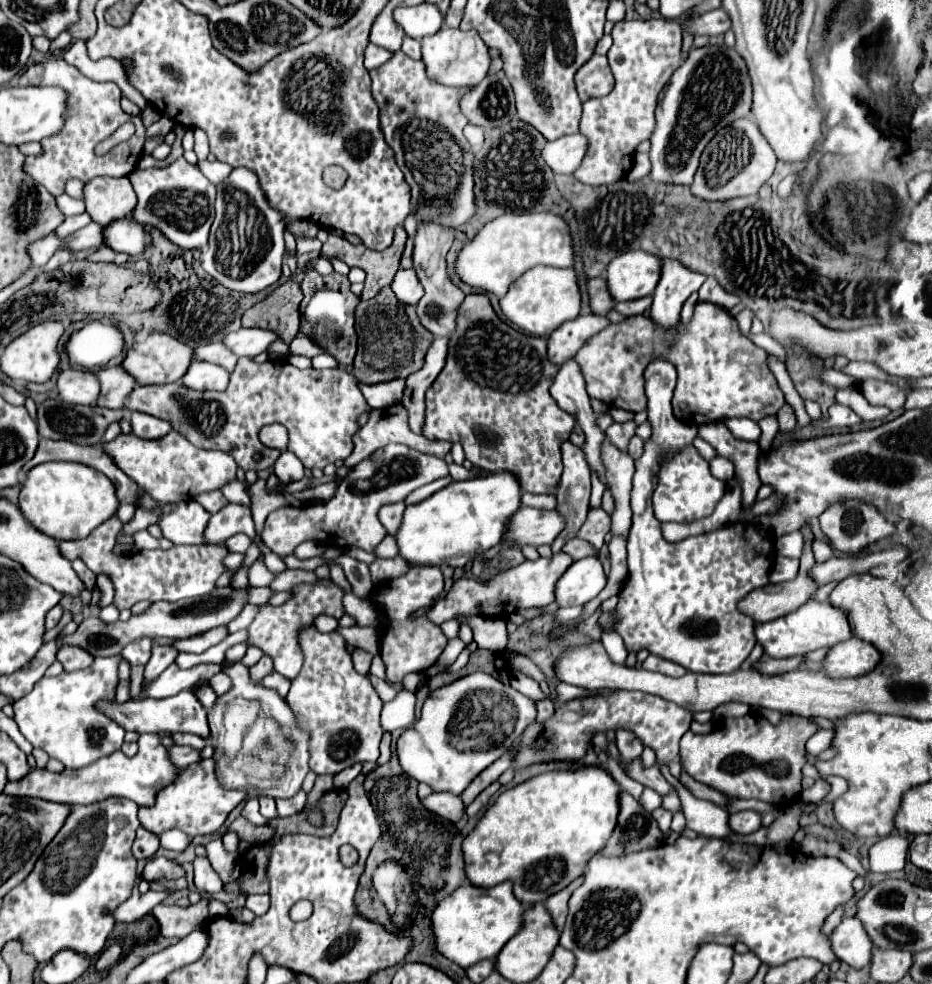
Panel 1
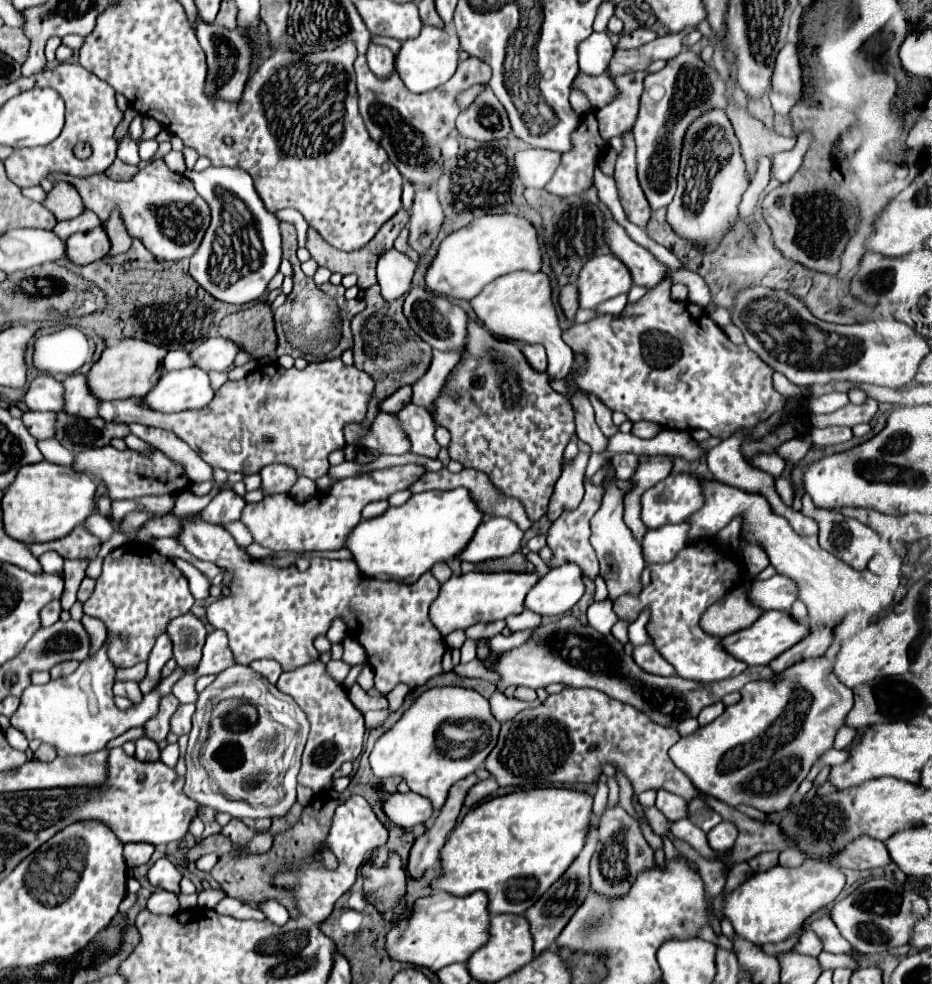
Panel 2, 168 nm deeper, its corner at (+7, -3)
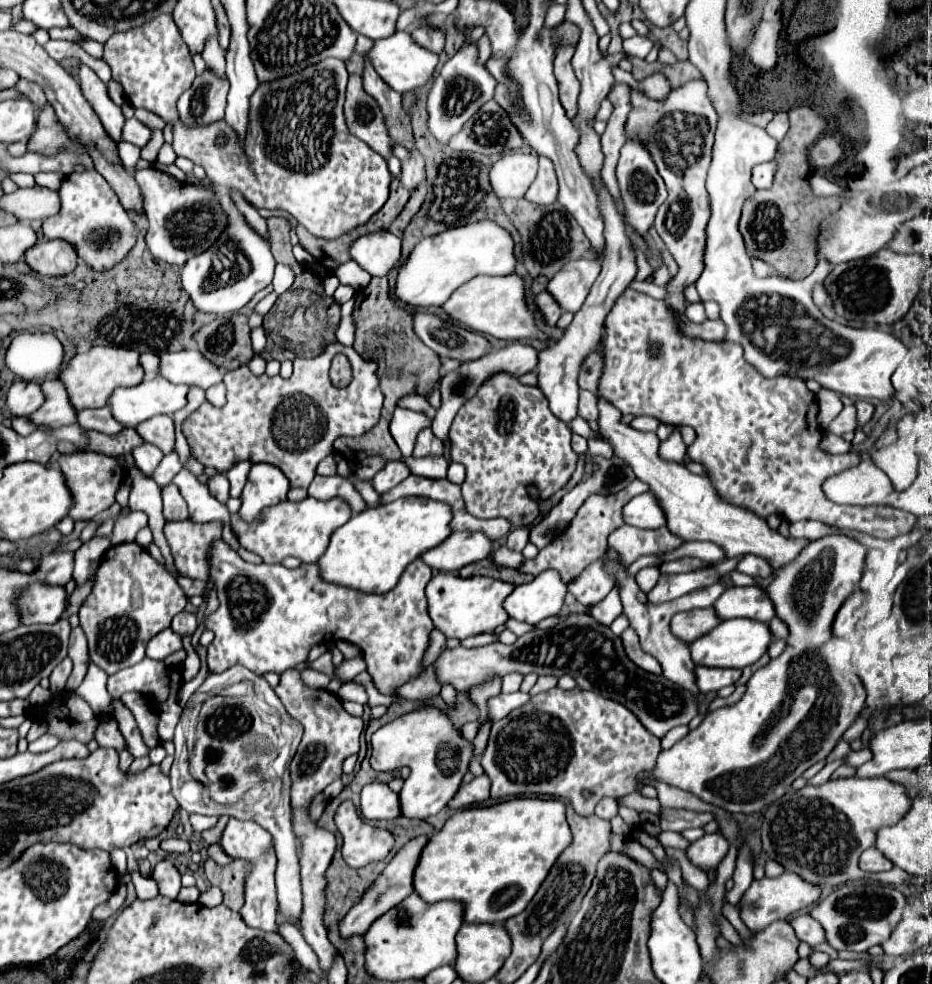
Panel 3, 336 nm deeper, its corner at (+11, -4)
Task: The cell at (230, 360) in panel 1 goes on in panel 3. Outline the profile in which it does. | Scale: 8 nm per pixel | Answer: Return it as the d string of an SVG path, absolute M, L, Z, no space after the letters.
M152 352L140 354L140 364L142 364L142 368L144 368L144 376L146 376L146 378L152 378L152 376L158 372L158 362L160 362L160 358L154 356Z

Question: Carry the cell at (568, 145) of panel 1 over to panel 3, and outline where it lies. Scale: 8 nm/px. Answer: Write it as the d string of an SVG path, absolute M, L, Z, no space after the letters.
M522 150L510 152L492 164L488 178L490 188L498 198L522 198L538 170L538 156Z

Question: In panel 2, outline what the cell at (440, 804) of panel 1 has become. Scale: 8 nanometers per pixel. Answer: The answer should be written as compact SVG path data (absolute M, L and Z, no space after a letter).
M396 793L390 797L390 801L384 801L382 805L386 817L404 827L404 829L410 829L414 825L420 825L420 823L426 823L432 813L434 813L434 807L430 803L428 797L422 797L422 795L416 795L416 793Z

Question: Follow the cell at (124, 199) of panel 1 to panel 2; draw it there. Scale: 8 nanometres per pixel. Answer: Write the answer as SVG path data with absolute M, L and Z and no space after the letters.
M58 181L54 189L48 193L48 199L44 201L44 207L48 207L58 221L78 217L86 211L86 205L74 185L68 181Z

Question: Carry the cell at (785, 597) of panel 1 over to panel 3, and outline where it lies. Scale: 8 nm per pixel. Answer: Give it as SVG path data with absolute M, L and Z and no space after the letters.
M696 608L676 614L670 620L670 632L682 642L694 642L716 624L720 624L720 620L716 618L716 614L712 614L712 608Z

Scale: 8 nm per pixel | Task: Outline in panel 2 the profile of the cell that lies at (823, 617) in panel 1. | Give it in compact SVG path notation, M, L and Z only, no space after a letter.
M768 611L748 629L742 629L742 631L736 631L736 633L724 637L722 645L730 655L734 655L736 659L742 659L748 665L768 665L772 659L776 659L780 653L784 653L784 649L794 647L810 633L812 633L812 629L808 625L796 621L788 611Z

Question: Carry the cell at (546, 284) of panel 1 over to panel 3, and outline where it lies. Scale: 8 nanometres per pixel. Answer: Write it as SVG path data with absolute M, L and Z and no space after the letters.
M516 274L476 276L466 284L462 284L460 288L456 288L452 296L442 304L442 308L448 316L452 316L462 326L468 326L486 336L494 336L502 340L518 340L518 336L548 340L548 336L536 328L534 316L528 312L528 306L524 302L524 280Z

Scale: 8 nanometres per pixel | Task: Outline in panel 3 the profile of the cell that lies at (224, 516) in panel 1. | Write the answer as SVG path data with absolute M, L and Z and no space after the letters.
M214 474L214 476L210 476L210 480L208 480L208 490L210 490L210 494L212 494L216 500L220 500L222 504L230 498L230 496L228 496L228 488L230 488L230 484L228 484L226 474Z

